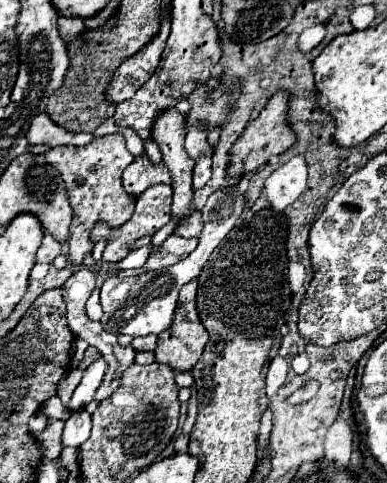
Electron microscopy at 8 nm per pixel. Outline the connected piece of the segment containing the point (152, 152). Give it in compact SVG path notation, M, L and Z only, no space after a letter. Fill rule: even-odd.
M146 139L146 141L144 141L144 149L146 149L148 159L150 159L154 165L160 165L160 163L162 163L162 153L160 153L158 145L156 145L152 139Z

